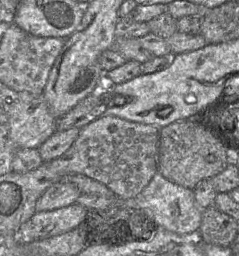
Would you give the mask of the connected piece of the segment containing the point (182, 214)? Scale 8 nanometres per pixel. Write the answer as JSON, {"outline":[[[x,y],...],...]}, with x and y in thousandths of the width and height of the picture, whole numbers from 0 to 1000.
{"outline":[[[657,672],[565,777],[565,805],[623,844],[657,883],[745,918],[824,918],[845,820],[824,805],[808,742],[711,711]]]}

